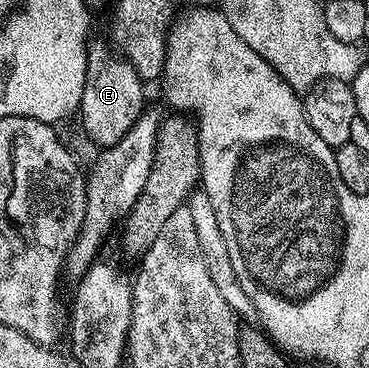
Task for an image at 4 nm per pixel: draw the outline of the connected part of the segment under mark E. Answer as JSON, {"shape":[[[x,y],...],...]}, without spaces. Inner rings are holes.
{"shape":[[[92,43],[88,47],[85,94],[81,94],[77,113],[77,120],[83,123],[84,134],[93,143],[99,144],[100,149],[112,148],[121,142],[121,138],[129,134],[129,126],[133,126],[133,122],[137,122],[137,118],[145,111],[145,82],[139,77],[139,69],[134,68],[130,60],[120,56],[114,47],[104,44]]]}

